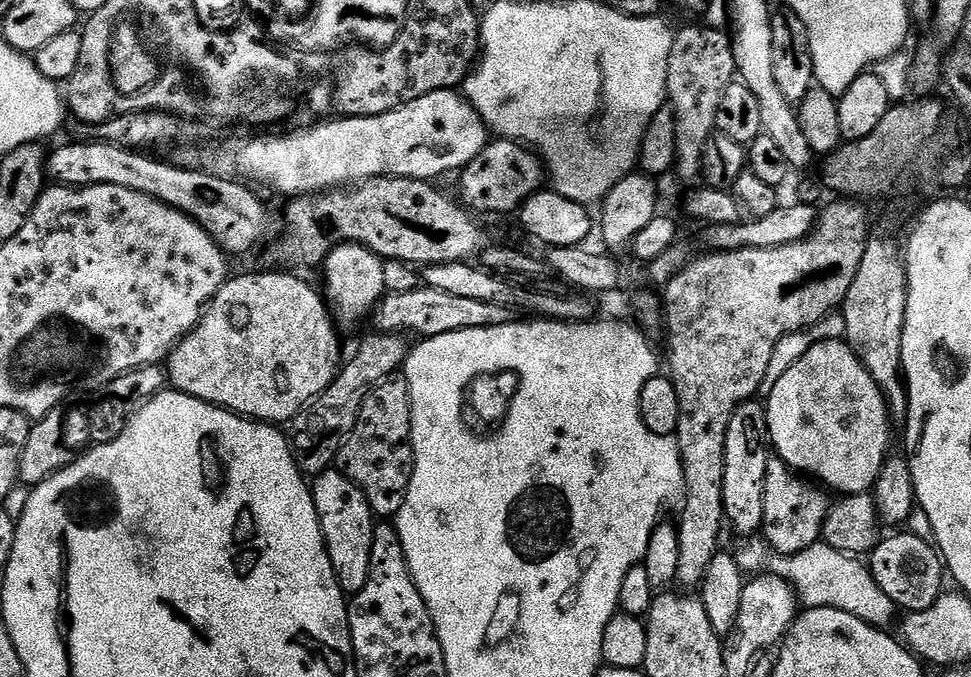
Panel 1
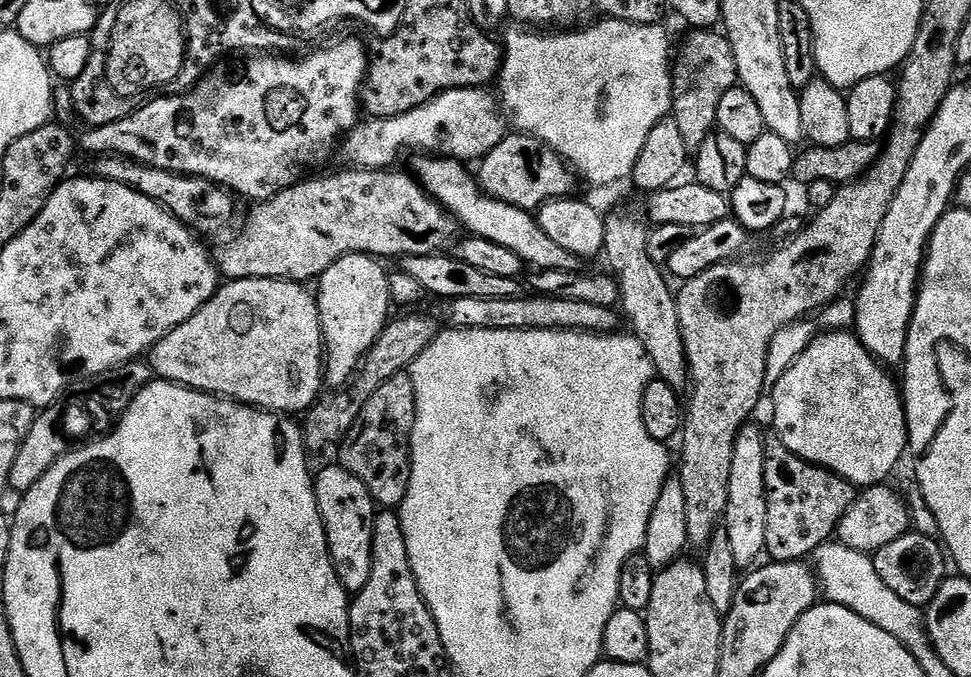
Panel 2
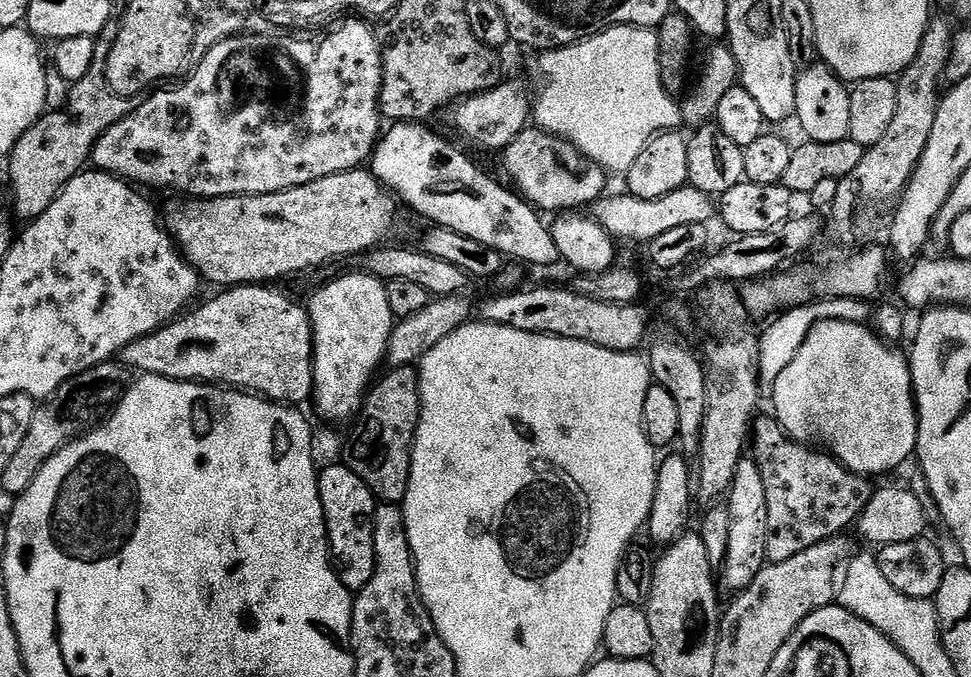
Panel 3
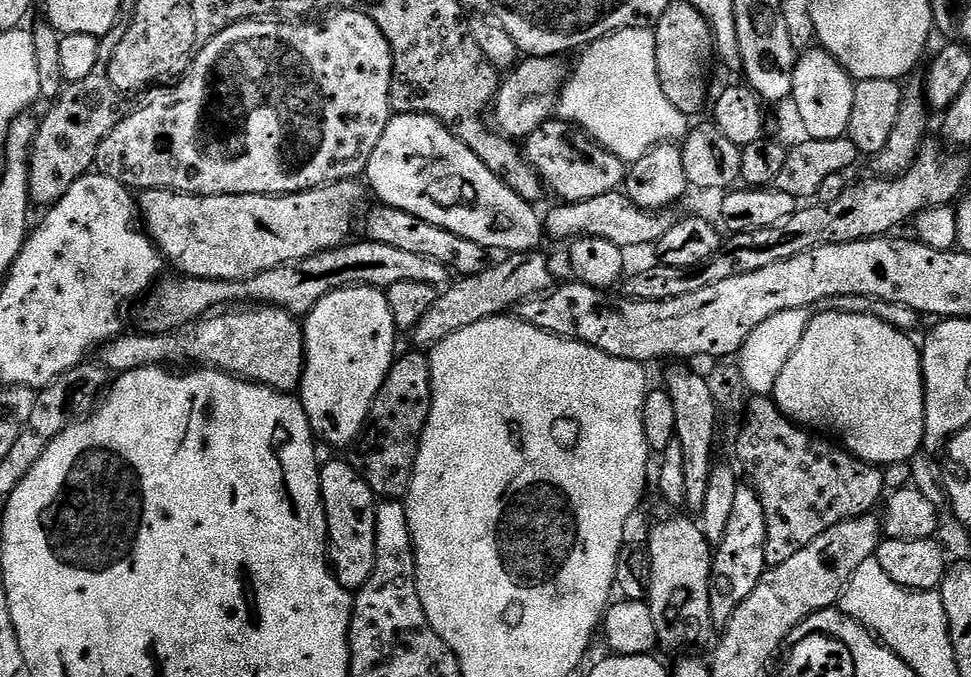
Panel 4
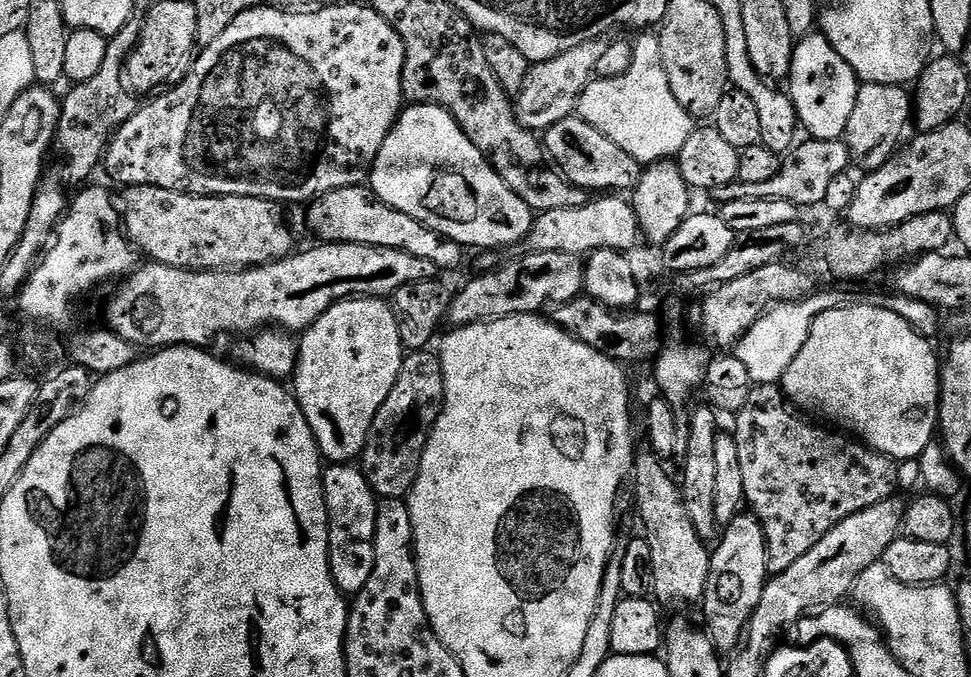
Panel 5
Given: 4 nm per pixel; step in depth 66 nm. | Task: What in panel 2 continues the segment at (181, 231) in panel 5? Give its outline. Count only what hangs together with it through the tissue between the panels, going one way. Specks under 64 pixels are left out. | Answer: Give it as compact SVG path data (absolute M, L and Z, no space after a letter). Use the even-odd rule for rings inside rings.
M349 167L348 172L332 172L329 176L316 176L313 180L301 179L299 182L293 182L290 187L283 188L277 196L272 196L269 200L262 200L251 205L252 208L248 212L248 221L244 224L244 229L237 234L233 240L225 239L217 252L214 252L214 263L223 279L245 280L246 278L274 278L275 280L295 280L297 282L315 281L326 270L330 270L330 266L334 266L334 262L338 262L338 258L349 256L350 254L362 254L363 256L375 256L377 258L385 258L384 256L397 256L403 258L405 256L434 256L445 251L444 248L453 243L457 239L458 225L453 220L450 213L445 212L440 204L433 196L428 195L424 188L421 187L418 180L411 175L406 176L397 170L377 170L374 168L353 168Z

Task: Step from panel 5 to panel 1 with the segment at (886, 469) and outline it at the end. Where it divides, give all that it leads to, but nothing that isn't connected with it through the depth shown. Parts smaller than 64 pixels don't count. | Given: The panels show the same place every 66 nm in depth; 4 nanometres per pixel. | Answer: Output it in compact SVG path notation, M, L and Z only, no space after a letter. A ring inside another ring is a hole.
M779 458L768 461L764 497L766 507L762 509L762 540L780 558L796 556L802 550L818 543L822 536L824 519L832 508L829 493L819 483L809 482L805 477L785 466Z

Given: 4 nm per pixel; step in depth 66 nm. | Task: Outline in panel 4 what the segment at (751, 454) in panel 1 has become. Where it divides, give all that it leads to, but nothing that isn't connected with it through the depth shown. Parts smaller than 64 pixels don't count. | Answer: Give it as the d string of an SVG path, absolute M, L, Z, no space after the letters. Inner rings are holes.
M741 486L734 494L734 510L730 513L730 523L726 525L726 538L715 545L712 557L712 577L710 578L710 610L712 623L722 626L730 622L730 614L750 598L754 586L766 571L764 547L766 546L766 514L758 494L751 486Z

